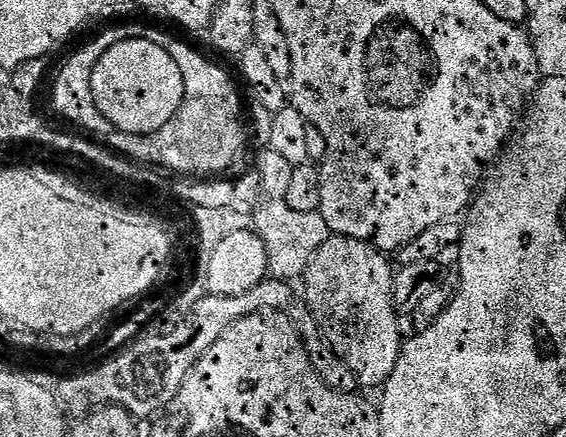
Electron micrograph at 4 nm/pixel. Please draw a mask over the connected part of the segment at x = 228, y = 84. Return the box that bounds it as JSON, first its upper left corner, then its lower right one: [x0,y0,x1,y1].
[51,24,247,174]

